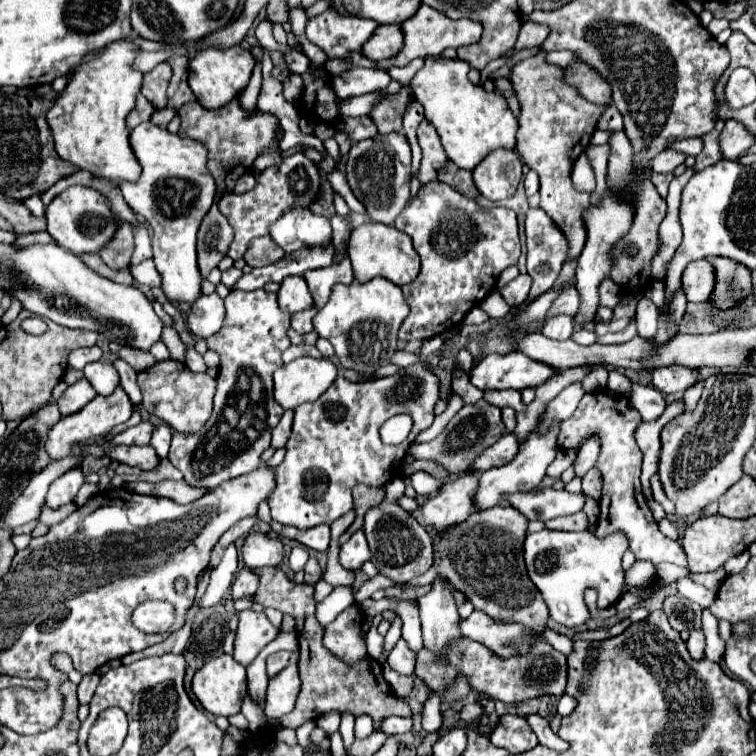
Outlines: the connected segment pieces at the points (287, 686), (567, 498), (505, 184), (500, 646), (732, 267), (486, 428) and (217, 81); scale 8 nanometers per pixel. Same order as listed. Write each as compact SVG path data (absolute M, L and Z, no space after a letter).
M290 665L284 671L280 671L276 677L272 677L268 683L268 699L264 707L266 717L280 719L288 715L288 711L292 711L296 705L298 693L300 693L298 665Z
M538 487L536 491L514 493L514 495L506 495L504 499L508 501L508 505L522 511L530 521L538 519L546 523L550 519L582 511L588 497L584 493L568 493L566 489L554 491L554 489Z
M496 149L474 169L478 191L490 201L510 199L522 179L522 159L516 151Z
M474 611L468 619L460 619L460 633L484 643L500 657L512 657L528 653L524 627L518 623L502 625L482 611Z
M708 257L708 261L716 269L716 289L712 295L712 305L718 309L734 307L752 289L750 271L726 257Z
M484 399L478 401L478 411L476 411L476 403L472 405L464 405L448 423L448 427L432 441L428 443L414 443L408 451L408 455L414 455L414 459L436 459L440 461L450 473L460 473L466 471L468 465L484 451L488 449L492 443L496 443L502 435L506 433L506 427L502 423L500 417L500 409L488 405Z
M240 45L230 49L204 49L198 51L196 57L190 61L190 89L206 109L218 109L224 107L228 101L236 99L248 85L252 77L252 69L256 65L256 59L250 51L242 49Z

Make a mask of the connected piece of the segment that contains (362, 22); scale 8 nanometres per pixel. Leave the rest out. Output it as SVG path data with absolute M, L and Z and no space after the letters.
M328 9L306 25L306 37L318 45L328 59L348 59L350 53L362 53L364 43L376 31L380 23L372 19L348 17Z

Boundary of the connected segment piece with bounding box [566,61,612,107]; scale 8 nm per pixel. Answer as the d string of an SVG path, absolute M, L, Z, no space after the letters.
M576 61L566 67L566 81L570 85L576 85L580 95L584 95L592 103L606 107L612 101L612 91L606 81L582 61Z

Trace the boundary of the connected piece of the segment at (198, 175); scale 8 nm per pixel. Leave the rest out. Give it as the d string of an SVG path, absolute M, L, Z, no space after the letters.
M152 121L140 123L130 131L130 145L132 151L142 167L142 173L138 181L134 183L120 183L120 191L124 195L124 201L130 205L130 209L138 215L142 215L152 231L152 249L154 249L154 263L162 277L162 291L170 303L188 303L192 305L200 295L200 269L196 263L196 231L208 213L210 205L214 203L214 177L208 173L206 167L206 147L194 139L182 139L178 135L168 133L166 129L160 129L158 125L152 125Z

